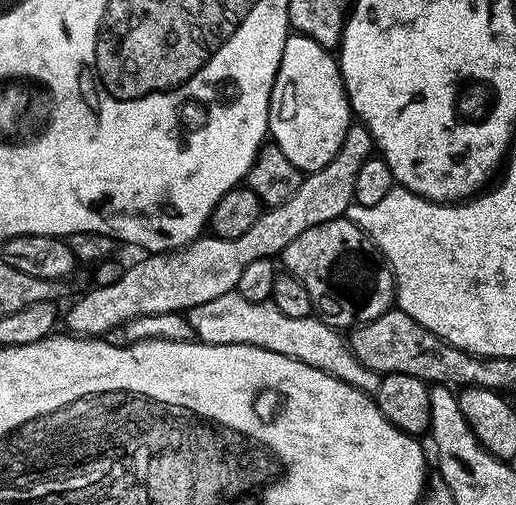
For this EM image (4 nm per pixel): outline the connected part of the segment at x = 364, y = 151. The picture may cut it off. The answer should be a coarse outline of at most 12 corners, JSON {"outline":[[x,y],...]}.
{"outline":[[350,123],[247,233],[146,254],[75,300],[63,323],[102,337],[133,318],[236,291],[251,261],[342,218],[375,144]]}

